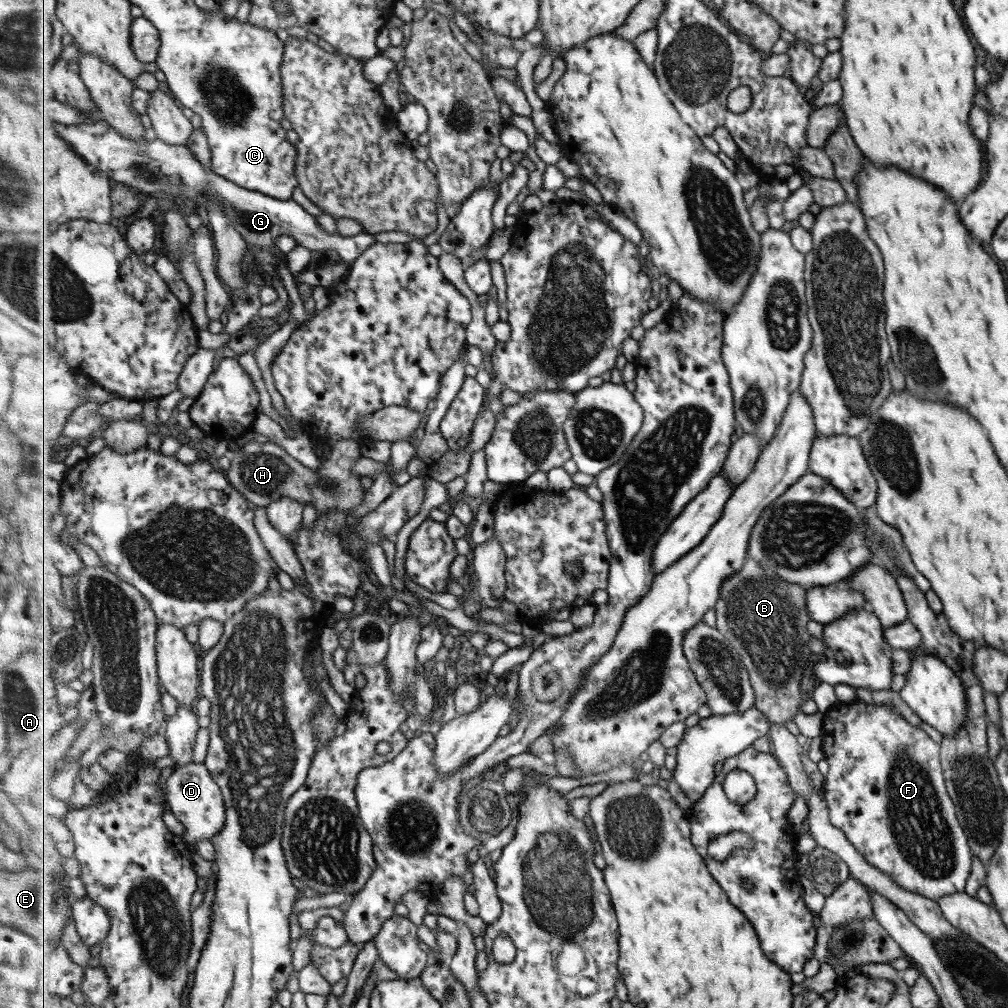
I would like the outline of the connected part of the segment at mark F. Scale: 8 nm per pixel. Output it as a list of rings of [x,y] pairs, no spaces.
[[[855,698],[850,703],[837,702],[825,713],[825,722],[821,727],[820,740],[823,757],[828,764],[825,781],[822,782],[822,796],[829,813],[829,823],[839,829],[853,849],[857,850],[865,863],[874,866],[877,870],[884,872],[897,886],[915,892],[925,898],[937,902],[944,894],[963,893],[966,878],[969,876],[972,854],[967,845],[965,833],[956,820],[956,811],[953,802],[947,795],[940,762],[938,759],[938,744],[929,739],[923,729],[913,727],[896,709],[890,709],[883,705],[867,704]]]

